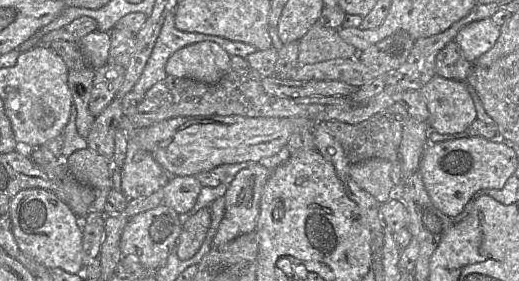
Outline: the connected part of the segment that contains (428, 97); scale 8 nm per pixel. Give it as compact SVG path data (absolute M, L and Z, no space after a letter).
M435 75L421 90L429 113L428 124L441 134L466 132L477 119L467 84Z

